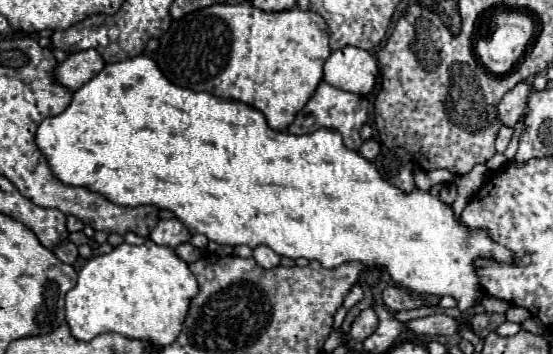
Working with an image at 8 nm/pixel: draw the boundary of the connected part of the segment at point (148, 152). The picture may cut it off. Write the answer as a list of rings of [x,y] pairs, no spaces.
[[[145,55],[128,58],[128,60],[116,62],[116,64],[106,64],[102,68],[102,72],[98,72],[92,80],[88,80],[80,90],[74,92],[72,102],[68,104],[68,108],[62,114],[48,116],[48,118],[42,120],[42,124],[36,130],[36,146],[40,148],[48,166],[52,168],[52,174],[60,182],[64,182],[68,186],[80,186],[80,188],[88,188],[92,192],[98,192],[98,194],[106,196],[112,204],[132,206],[132,208],[142,206],[142,204],[152,204],[152,206],[162,208],[162,210],[170,210],[178,216],[178,220],[192,234],[204,234],[208,240],[214,240],[218,244],[230,244],[230,246],[246,244],[250,248],[264,244],[264,246],[270,246],[280,256],[288,256],[288,258],[294,258],[294,260],[304,256],[308,260],[318,260],[326,268],[336,268],[336,266],[350,262],[350,260],[360,260],[366,266],[388,268],[388,272],[390,272],[390,276],[396,284],[410,288],[416,294],[454,296],[460,312],[466,312],[468,308],[478,304],[478,298],[480,298],[480,282],[478,282],[478,276],[476,276],[476,270],[474,270],[476,258],[490,256],[498,262],[510,262],[510,264],[514,262],[514,254],[510,254],[510,250],[506,250],[504,246],[498,246],[496,242],[492,242],[484,230],[476,230],[476,232],[466,230],[454,218],[452,208],[446,206],[444,202],[440,202],[438,196],[432,196],[430,192],[424,192],[424,190],[418,190],[418,188],[412,190],[410,194],[402,194],[398,188],[388,184],[378,174],[378,170],[374,168],[372,162],[368,162],[366,158],[362,158],[354,150],[348,150],[342,144],[340,132],[326,130],[326,128],[320,128],[320,130],[316,130],[312,134],[304,134],[304,136],[294,136],[294,134],[288,134],[288,132],[274,132],[266,124],[264,114],[260,110],[244,104],[244,102],[216,98],[208,92],[194,92],[194,90],[188,90],[188,88],[174,86],[160,72],[156,62]]]

